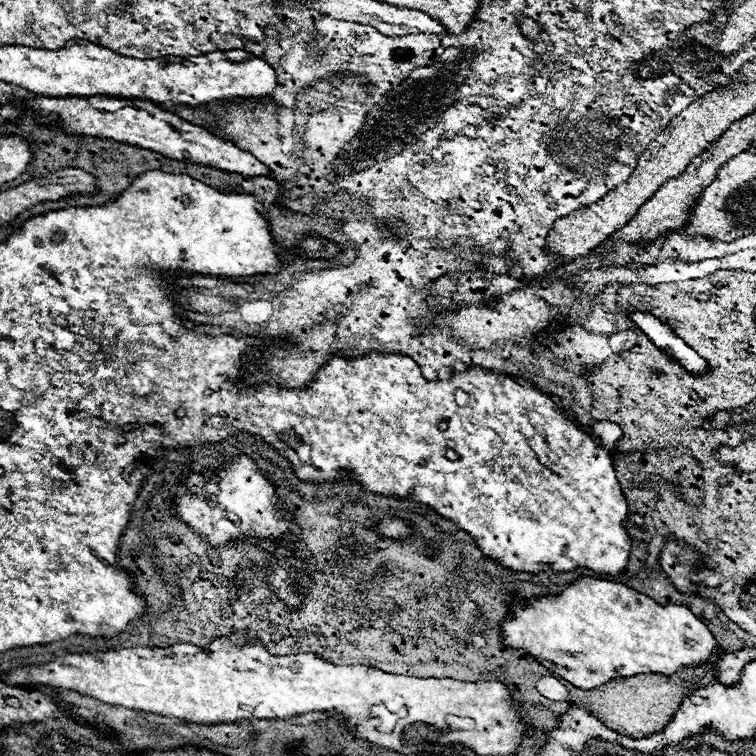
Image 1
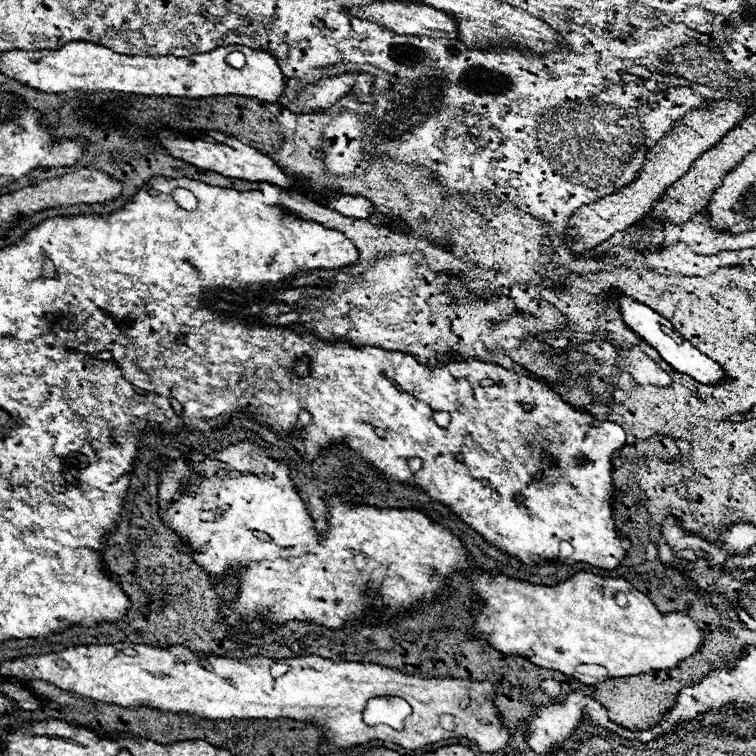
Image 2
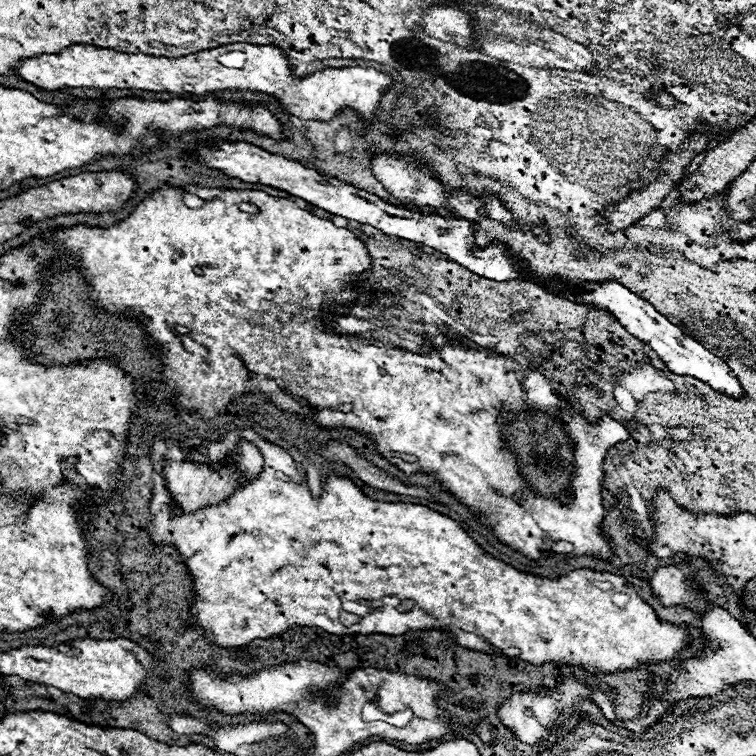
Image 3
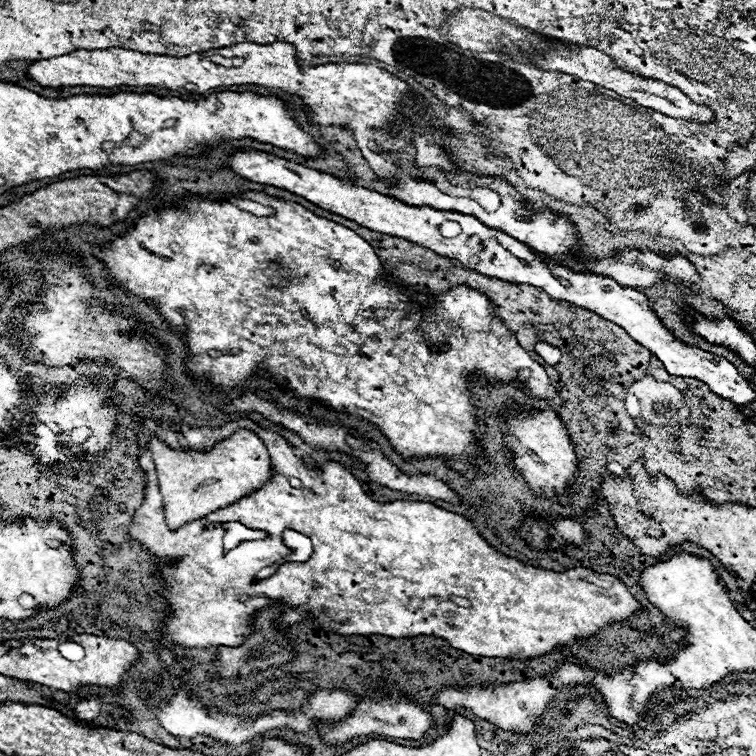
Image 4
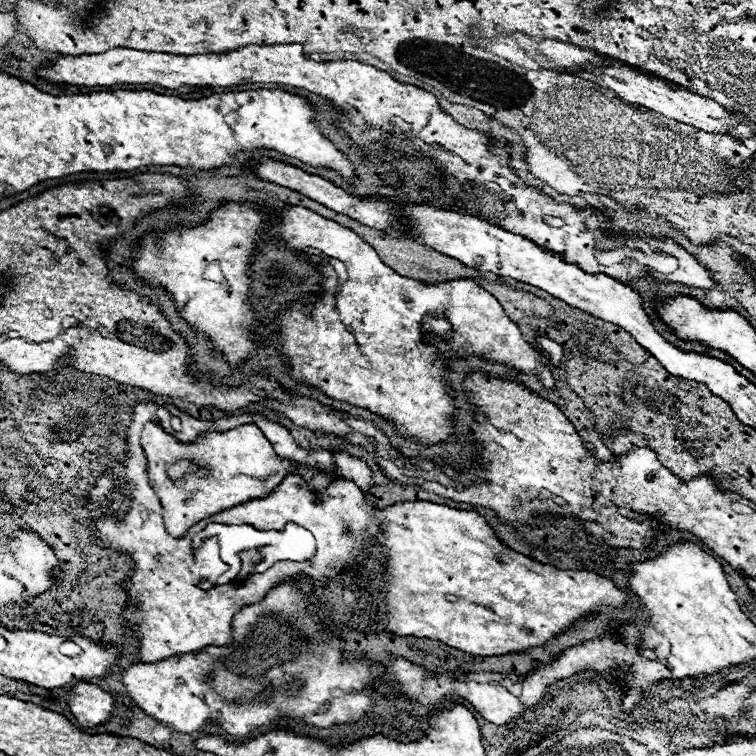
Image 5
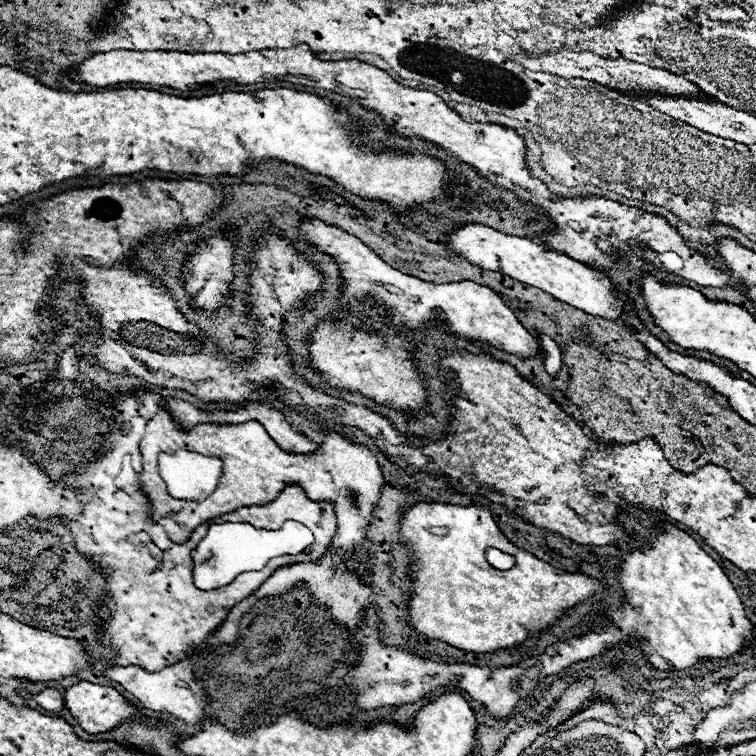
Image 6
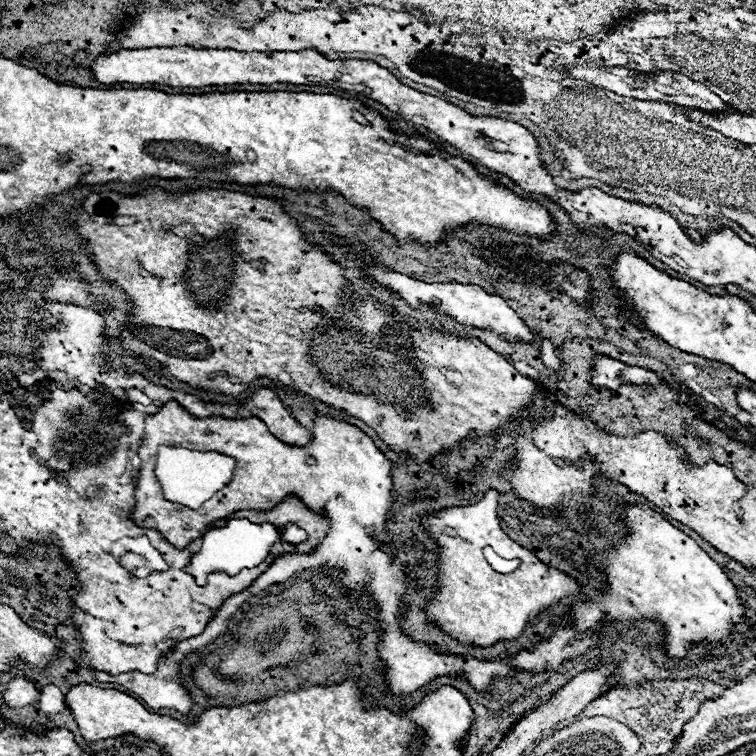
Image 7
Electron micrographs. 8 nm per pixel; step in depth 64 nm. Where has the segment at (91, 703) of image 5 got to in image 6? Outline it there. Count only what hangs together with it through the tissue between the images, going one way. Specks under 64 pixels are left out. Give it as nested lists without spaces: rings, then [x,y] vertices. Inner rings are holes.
[[[78,682],[78,684],[74,684],[74,686],[70,686],[66,690],[64,704],[70,710],[70,714],[78,720],[78,724],[82,726],[82,730],[86,730],[88,734],[104,734],[104,732],[110,732],[118,724],[126,722],[126,720],[140,722],[140,724],[150,722],[154,728],[160,728],[160,722],[156,718],[150,718],[150,716],[140,714],[134,704],[130,704],[118,690],[108,688],[108,686],[98,686],[98,684],[90,684],[90,682]]]

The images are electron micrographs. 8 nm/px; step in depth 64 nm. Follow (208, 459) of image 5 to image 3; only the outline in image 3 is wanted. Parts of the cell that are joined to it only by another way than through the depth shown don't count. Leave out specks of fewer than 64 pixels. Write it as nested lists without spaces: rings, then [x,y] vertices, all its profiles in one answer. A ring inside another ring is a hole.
[[[240,438],[236,446],[236,456],[232,456],[230,464],[226,466],[220,464],[218,468],[214,468],[214,464],[200,464],[200,462],[188,462],[188,460],[166,462],[162,476],[164,476],[168,492],[172,492],[172,502],[176,504],[176,508],[182,514],[188,514],[188,512],[198,512],[200,508],[208,504],[218,504],[220,500],[226,500],[228,496],[232,496],[232,492],[236,492],[236,488],[242,482],[248,482],[260,476],[262,466],[264,466],[264,458],[262,458],[260,448],[254,442]]]

